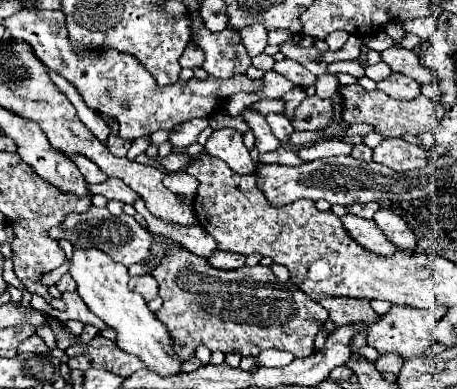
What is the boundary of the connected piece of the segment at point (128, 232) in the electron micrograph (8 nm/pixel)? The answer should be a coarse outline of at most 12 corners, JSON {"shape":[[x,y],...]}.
{"shape":[[91,206],[47,232],[131,266],[151,260],[153,234],[133,216]]}

